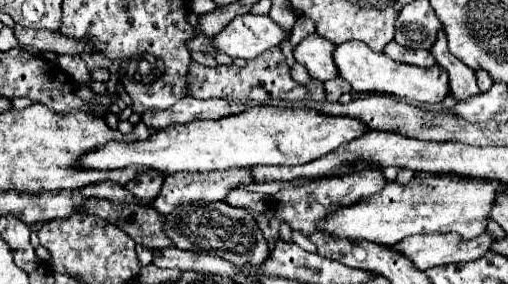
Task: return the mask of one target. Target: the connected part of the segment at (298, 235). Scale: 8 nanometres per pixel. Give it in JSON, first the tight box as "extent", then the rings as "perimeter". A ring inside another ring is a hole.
{"extent":[292,231,317,253],"perimeter":[[[300,231],[292,232],[292,241],[305,251],[311,253],[317,252],[316,246],[312,243],[312,241],[310,241],[310,239],[304,236]]]}

